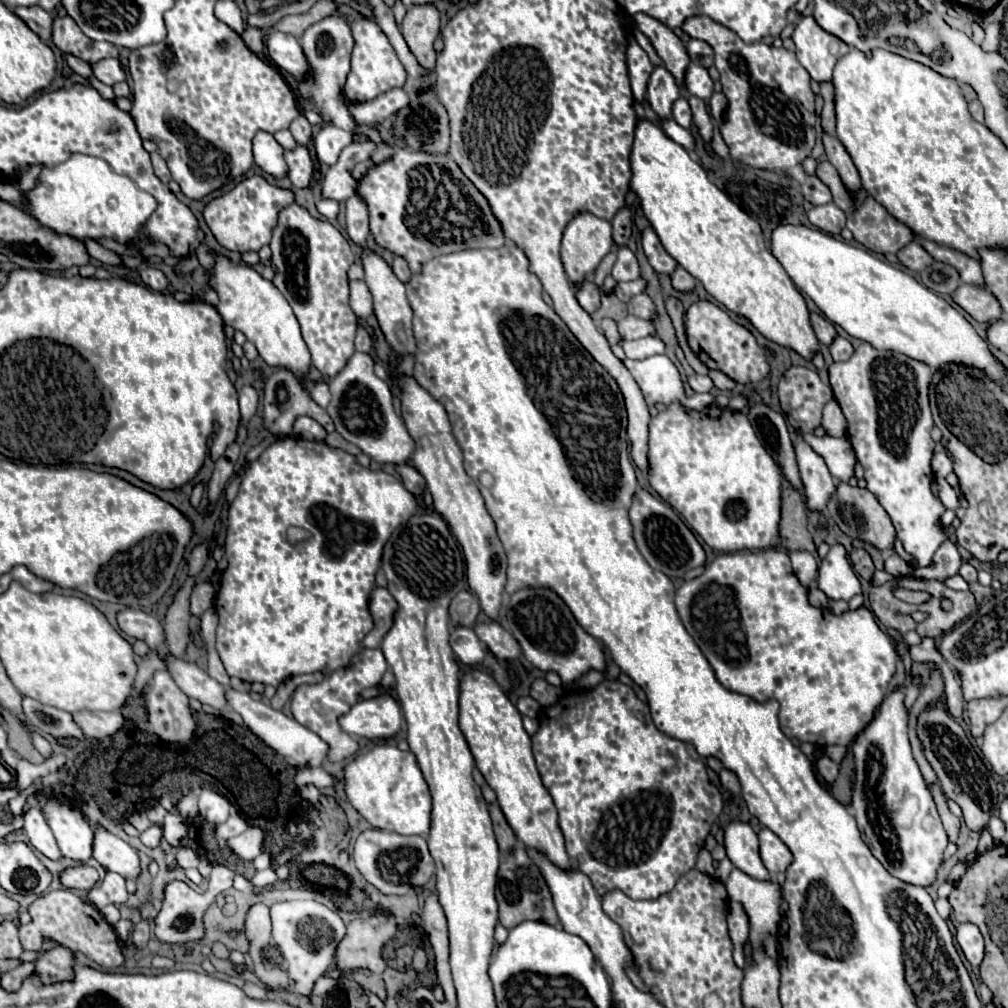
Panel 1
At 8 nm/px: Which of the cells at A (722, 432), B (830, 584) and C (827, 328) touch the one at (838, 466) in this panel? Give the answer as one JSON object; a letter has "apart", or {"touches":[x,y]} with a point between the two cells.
{"A":"apart","B":"apart","C":"apart"}

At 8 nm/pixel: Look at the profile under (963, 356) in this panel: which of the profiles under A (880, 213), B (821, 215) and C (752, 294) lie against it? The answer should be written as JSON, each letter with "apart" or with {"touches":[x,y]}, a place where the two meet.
{"A":{"touches":[867,249]},"B":{"touches":[825,232]},"C":{"touches":[781,265]}}

